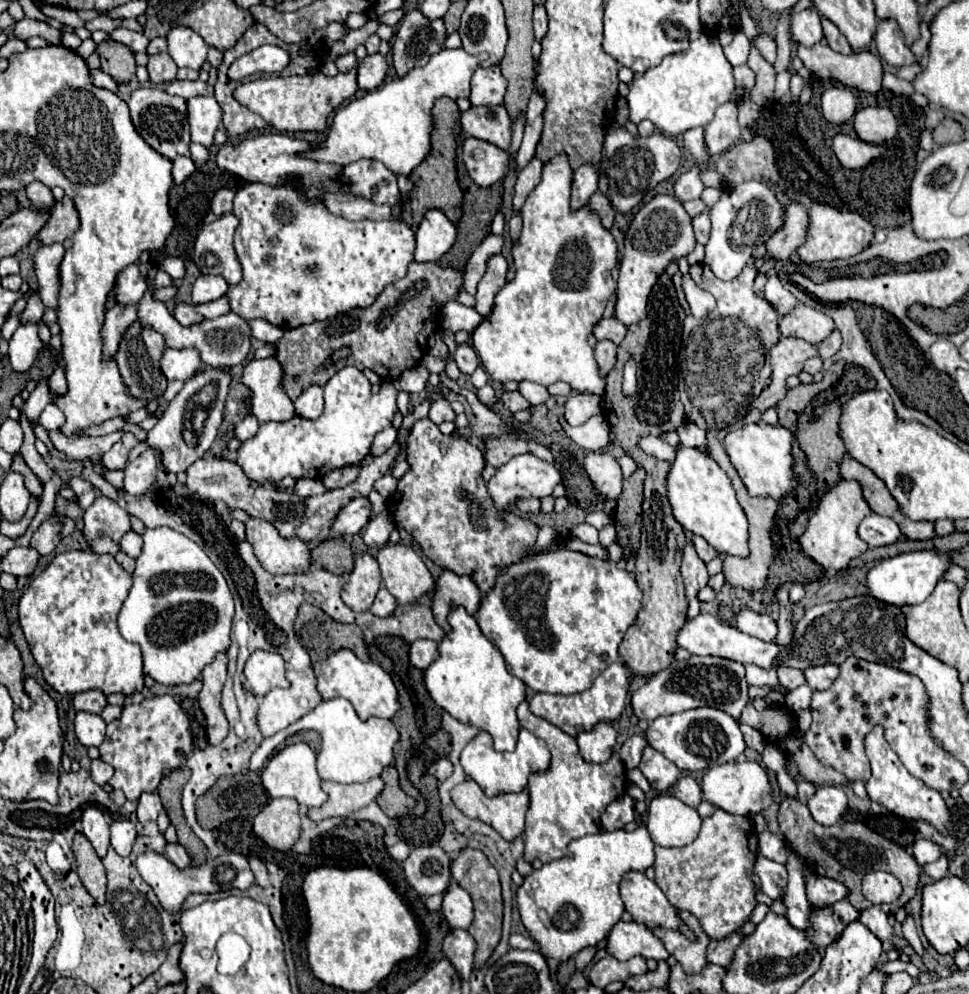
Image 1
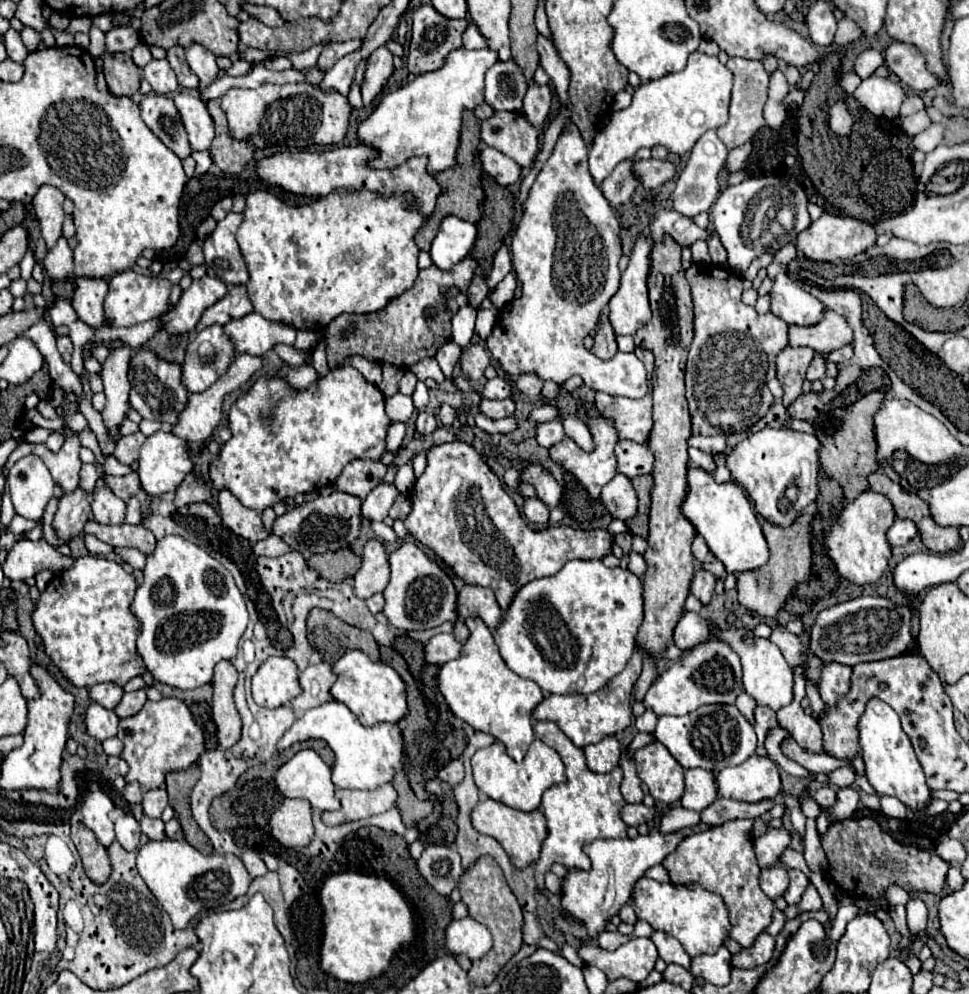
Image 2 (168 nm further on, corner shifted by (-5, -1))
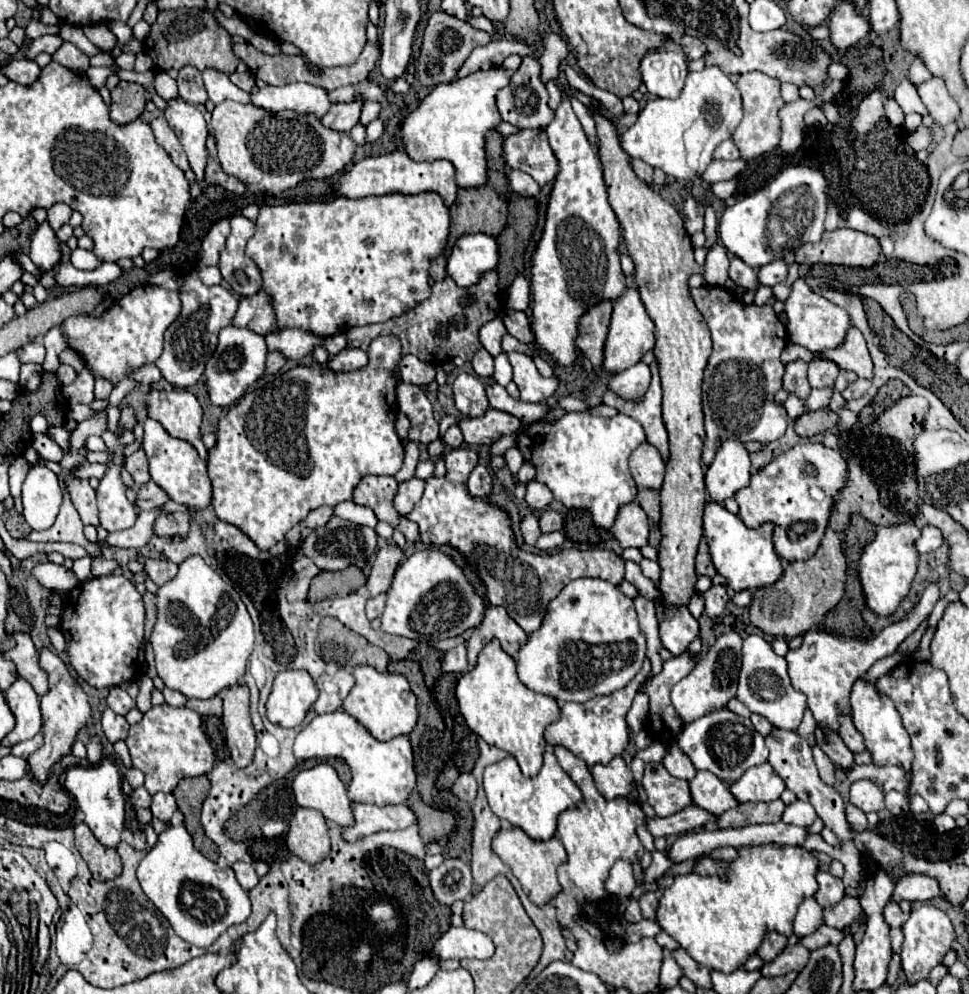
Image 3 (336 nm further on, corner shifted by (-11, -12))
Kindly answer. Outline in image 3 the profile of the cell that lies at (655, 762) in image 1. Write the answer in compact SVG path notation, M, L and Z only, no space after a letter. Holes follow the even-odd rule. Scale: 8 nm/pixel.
M647 763L641 783L647 793L647 803L655 809L657 817L675 815L693 803L689 783L669 775L663 763Z

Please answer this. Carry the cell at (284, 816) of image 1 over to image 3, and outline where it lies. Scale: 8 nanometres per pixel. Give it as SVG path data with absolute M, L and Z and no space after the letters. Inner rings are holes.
M299 807L289 823L287 847L307 863L323 861L331 851L325 817L315 809Z

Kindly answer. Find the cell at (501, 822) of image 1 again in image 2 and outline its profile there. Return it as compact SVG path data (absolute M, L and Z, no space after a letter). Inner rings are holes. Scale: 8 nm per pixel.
M481 798L477 802L477 806L471 812L471 822L473 828L481 834L493 836L501 842L501 846L505 848L505 852L511 856L513 866L517 868L525 868L529 864L533 864L539 858L539 850L541 850L541 842L547 834L545 830L545 816L541 810L531 810L531 812L523 812L523 810L515 810L509 808L501 802L495 802L491 798Z

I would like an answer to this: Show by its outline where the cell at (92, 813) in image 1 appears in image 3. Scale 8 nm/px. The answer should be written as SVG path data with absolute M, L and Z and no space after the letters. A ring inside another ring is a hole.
M103 757L95 767L71 767L67 771L67 779L63 789L75 799L77 807L85 813L85 823L93 831L93 835L105 847L117 847L121 841L123 821L125 821L125 799L121 791L121 775L113 757Z

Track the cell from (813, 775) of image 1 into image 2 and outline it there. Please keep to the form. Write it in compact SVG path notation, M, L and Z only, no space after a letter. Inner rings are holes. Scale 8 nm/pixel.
M841 766L833 772L827 772L829 786L831 788L843 788L843 786L853 786L855 784L855 772L849 766Z

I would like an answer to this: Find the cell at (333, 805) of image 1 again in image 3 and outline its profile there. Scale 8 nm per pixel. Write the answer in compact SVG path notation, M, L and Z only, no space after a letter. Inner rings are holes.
M353 803L355 825L343 829L343 839L357 841L377 831L399 831L407 829L417 821L415 813L407 805L369 805L369 803Z

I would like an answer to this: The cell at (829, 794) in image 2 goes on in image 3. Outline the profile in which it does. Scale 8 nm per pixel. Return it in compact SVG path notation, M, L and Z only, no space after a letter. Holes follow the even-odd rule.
M847 805L847 821L851 821L851 825L855 825L855 829L865 829L867 827L867 817L861 809L857 809L855 805Z

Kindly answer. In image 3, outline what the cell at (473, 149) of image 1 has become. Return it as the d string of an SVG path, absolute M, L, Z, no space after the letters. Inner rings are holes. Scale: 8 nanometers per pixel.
M509 171L509 187L511 191L525 195L525 197L535 197L541 191L537 181L523 171Z

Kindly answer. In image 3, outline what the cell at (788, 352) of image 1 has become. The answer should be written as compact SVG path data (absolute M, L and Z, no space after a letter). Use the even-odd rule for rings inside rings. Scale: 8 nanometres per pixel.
M803 359L791 361L785 365L785 375L782 377L782 386L789 393L799 393L799 397L809 397L809 383L807 383L807 363Z

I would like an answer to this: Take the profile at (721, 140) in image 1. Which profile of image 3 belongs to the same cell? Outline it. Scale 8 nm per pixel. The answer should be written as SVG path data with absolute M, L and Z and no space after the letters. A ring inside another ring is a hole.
M745 73L737 81L737 89L741 91L743 97L743 109L745 115L739 123L739 127L733 133L733 141L741 151L743 159L753 159L759 157L779 145L781 139L781 119L779 119L779 109L785 105L779 93L779 81L763 75L763 73Z

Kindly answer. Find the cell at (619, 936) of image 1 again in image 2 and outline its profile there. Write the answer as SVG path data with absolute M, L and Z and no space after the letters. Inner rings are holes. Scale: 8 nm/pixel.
M655 930L653 936L651 936L653 944L657 946L657 952L659 952L659 958L663 958L667 964L679 964L683 968L689 968L691 964L691 956L685 952L683 944L669 936L667 932L661 932L661 930Z

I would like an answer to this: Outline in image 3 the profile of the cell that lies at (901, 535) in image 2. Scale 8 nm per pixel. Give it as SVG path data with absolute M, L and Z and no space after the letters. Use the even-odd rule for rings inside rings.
M923 527L921 537L917 539L915 547L917 547L919 553L931 553L931 551L939 549L943 543L945 543L943 533L937 527Z

